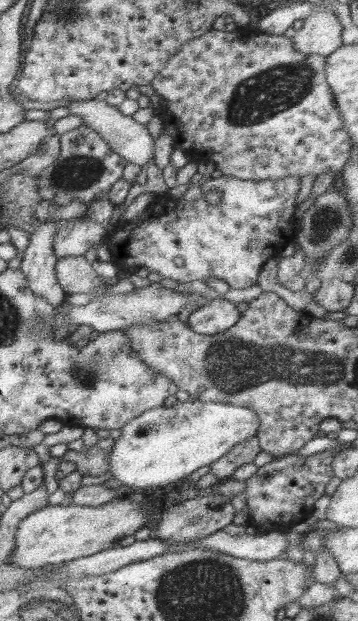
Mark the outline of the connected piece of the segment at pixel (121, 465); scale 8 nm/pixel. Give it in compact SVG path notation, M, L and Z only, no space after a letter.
M188 399L185 402L177 402L171 407L155 407L144 411L139 417L135 417L123 424L119 429L121 436L116 440L113 449L108 455L110 465L109 472L113 478L121 481L121 485L129 489L144 489L145 493L155 488L163 487L171 483L185 479L199 467L211 465L232 447L251 439L259 429L260 421L252 409L221 402L204 402Z

